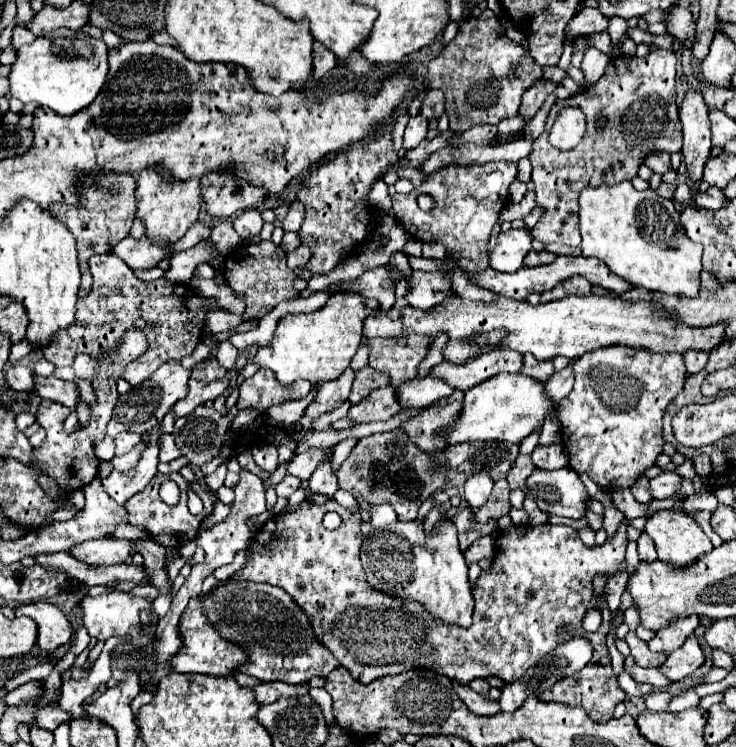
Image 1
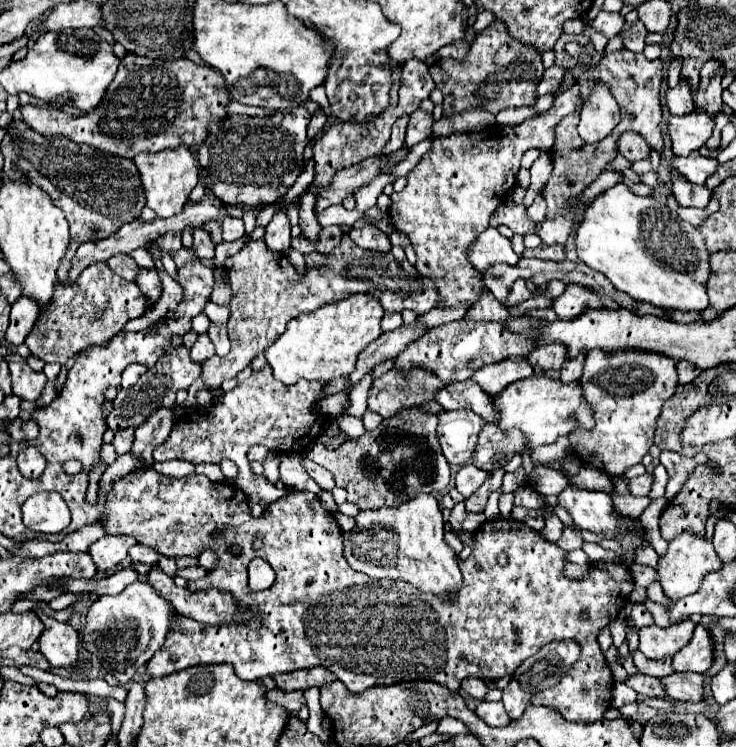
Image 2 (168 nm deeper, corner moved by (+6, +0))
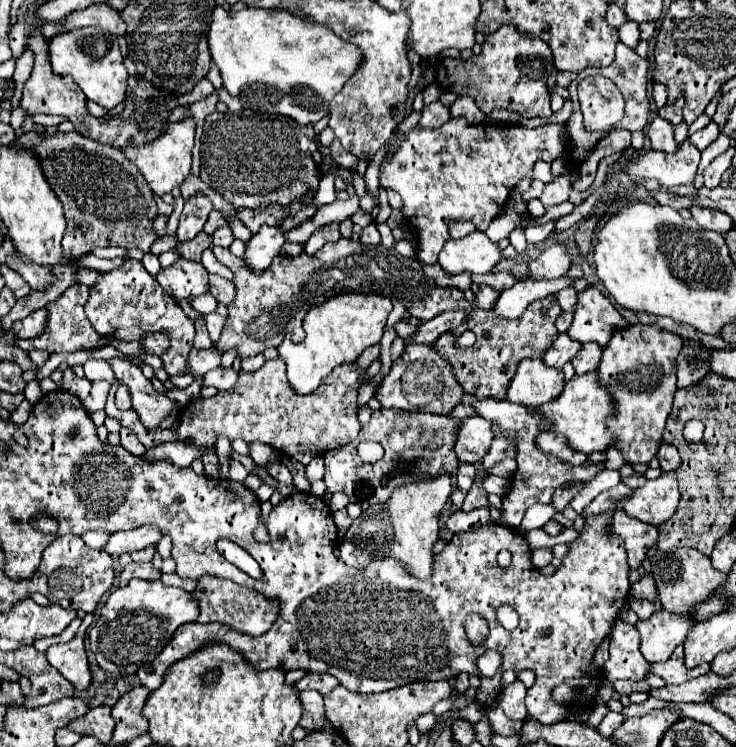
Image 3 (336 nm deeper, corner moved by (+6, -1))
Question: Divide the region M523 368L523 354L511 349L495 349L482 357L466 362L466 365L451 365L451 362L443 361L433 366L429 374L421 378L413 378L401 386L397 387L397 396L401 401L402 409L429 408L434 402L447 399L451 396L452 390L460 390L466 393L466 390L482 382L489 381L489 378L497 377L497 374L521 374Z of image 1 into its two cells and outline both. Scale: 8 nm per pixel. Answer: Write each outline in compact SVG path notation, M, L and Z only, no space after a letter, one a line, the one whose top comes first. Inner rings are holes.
M495 349L482 357L466 362L466 365L451 365L451 362L443 361L433 366L429 374L437 378L445 379L452 390L466 390L489 378L497 377L497 374L521 374L523 368L523 354L511 349Z
M430 374L413 378L397 387L397 396L401 401L402 409L429 408L434 402L447 399L451 393L452 388L445 379Z

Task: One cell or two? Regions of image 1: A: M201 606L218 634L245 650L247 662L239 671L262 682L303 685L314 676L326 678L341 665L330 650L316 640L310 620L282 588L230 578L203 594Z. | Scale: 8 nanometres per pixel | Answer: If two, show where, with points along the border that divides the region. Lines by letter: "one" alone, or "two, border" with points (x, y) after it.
A: one

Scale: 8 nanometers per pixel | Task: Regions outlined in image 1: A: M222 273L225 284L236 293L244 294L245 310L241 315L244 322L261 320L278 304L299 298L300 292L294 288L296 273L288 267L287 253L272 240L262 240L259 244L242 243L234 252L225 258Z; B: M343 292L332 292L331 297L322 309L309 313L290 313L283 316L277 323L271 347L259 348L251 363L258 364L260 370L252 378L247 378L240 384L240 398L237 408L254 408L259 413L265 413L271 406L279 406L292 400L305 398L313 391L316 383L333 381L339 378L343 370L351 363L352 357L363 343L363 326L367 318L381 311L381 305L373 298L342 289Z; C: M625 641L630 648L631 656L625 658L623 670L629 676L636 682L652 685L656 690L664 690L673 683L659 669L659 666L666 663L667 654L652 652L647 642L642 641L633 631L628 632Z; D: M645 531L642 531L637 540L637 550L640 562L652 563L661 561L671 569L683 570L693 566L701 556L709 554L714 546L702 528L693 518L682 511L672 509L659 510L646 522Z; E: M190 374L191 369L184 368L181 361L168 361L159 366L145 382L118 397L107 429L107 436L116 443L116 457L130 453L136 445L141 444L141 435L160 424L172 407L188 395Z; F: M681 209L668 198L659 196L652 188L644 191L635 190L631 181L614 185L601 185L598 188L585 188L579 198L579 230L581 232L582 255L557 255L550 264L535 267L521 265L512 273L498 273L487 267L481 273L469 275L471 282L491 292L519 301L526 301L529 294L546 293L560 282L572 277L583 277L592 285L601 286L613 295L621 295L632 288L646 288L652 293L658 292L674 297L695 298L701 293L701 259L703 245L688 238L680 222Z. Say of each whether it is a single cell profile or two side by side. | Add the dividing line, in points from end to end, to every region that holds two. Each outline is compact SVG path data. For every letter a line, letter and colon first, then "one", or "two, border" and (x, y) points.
A: one
B: two, border (260, 367), (267, 367), (283, 385), (303, 378), (313, 386)
C: two, border (631, 656), (643, 667), (658, 668)
D: two, border (645, 531), (654, 544), (657, 560)
E: two, border (140, 435), (133, 431), (125, 430), (113, 438)
F: two, border (581, 256), (594, 256), (612, 273), (625, 279), (633, 287)

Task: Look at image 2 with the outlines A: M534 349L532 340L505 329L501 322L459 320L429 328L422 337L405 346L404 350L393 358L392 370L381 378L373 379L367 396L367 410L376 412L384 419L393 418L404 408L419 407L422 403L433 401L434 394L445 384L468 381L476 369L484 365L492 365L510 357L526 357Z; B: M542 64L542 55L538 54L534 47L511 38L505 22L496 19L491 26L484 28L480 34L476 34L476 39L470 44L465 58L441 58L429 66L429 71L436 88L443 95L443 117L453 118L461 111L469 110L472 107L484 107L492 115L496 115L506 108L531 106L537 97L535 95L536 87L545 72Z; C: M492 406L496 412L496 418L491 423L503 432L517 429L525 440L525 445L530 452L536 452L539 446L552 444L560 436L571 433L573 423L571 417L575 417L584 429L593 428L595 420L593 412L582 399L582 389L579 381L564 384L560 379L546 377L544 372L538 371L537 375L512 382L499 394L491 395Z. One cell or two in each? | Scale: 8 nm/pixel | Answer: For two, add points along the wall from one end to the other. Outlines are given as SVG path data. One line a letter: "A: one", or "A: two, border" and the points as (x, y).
A: two, border (392, 367), (403, 373), (414, 367), (422, 367), (445, 383)
B: one
C: one

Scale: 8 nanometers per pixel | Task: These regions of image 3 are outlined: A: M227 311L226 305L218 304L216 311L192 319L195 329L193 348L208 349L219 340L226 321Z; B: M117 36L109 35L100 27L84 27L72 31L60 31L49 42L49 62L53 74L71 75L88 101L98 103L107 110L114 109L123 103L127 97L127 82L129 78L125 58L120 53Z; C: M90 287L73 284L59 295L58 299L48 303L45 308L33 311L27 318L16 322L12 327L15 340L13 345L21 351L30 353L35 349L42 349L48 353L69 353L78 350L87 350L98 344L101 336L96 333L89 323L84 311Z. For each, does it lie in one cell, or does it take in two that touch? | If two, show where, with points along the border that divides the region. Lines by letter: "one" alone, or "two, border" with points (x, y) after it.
A: two, border (203, 317), (205, 328), (210, 339), (214, 342)
B: one
C: two, border (45, 308), (48, 314), (45, 329), (32, 338), (15, 338)

